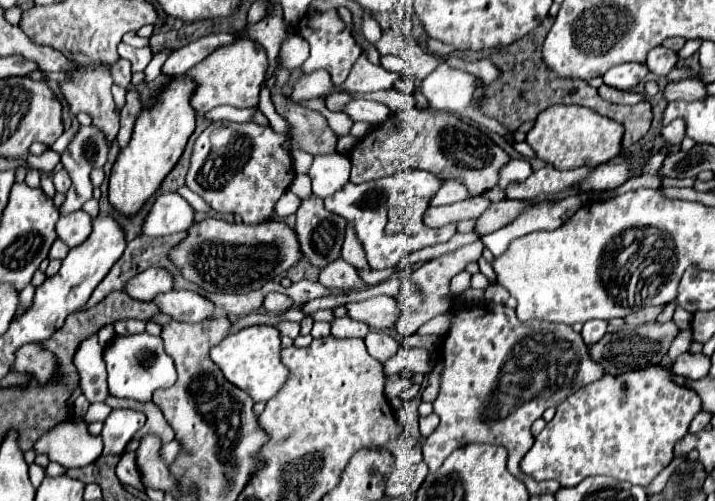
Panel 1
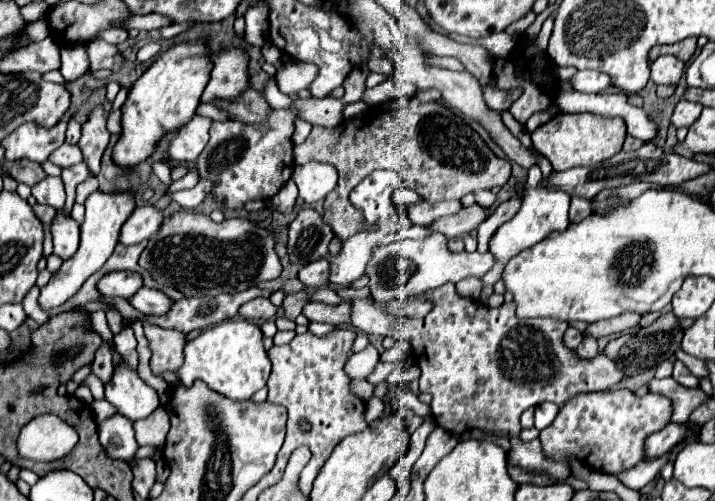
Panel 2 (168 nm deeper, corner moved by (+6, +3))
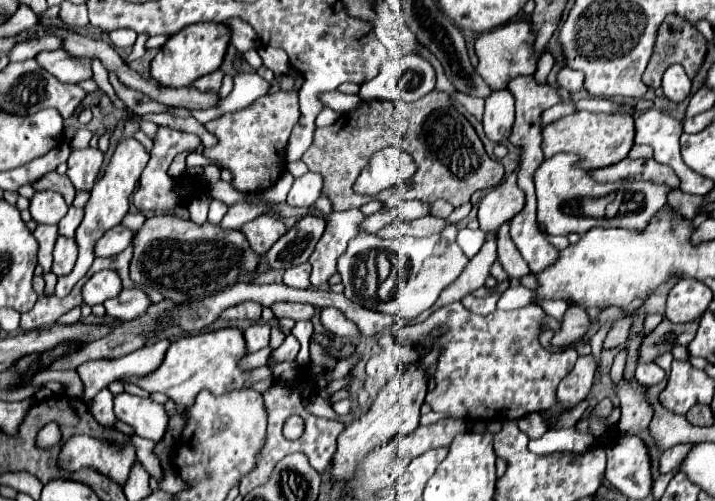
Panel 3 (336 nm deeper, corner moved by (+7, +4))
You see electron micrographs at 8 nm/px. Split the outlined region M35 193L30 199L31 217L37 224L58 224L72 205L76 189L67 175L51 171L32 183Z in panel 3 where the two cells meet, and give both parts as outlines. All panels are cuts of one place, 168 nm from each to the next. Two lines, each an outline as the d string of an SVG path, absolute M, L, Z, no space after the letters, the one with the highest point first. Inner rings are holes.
M51 171L47 175L43 175L41 179L33 181L32 187L34 191L50 190L60 194L62 198L65 198L67 205L72 205L73 198L76 194L76 189L72 183L70 183L67 175L59 175L57 171Z
M35 191L30 199L31 217L37 224L58 224L68 212L70 207L65 198L55 191Z

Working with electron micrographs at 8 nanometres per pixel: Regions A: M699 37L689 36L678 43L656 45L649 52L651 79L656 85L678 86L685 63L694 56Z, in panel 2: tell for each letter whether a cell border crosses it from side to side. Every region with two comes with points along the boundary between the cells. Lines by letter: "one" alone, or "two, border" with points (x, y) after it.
A: two, border (651, 63), (663, 54), (671, 54), (684, 63)

